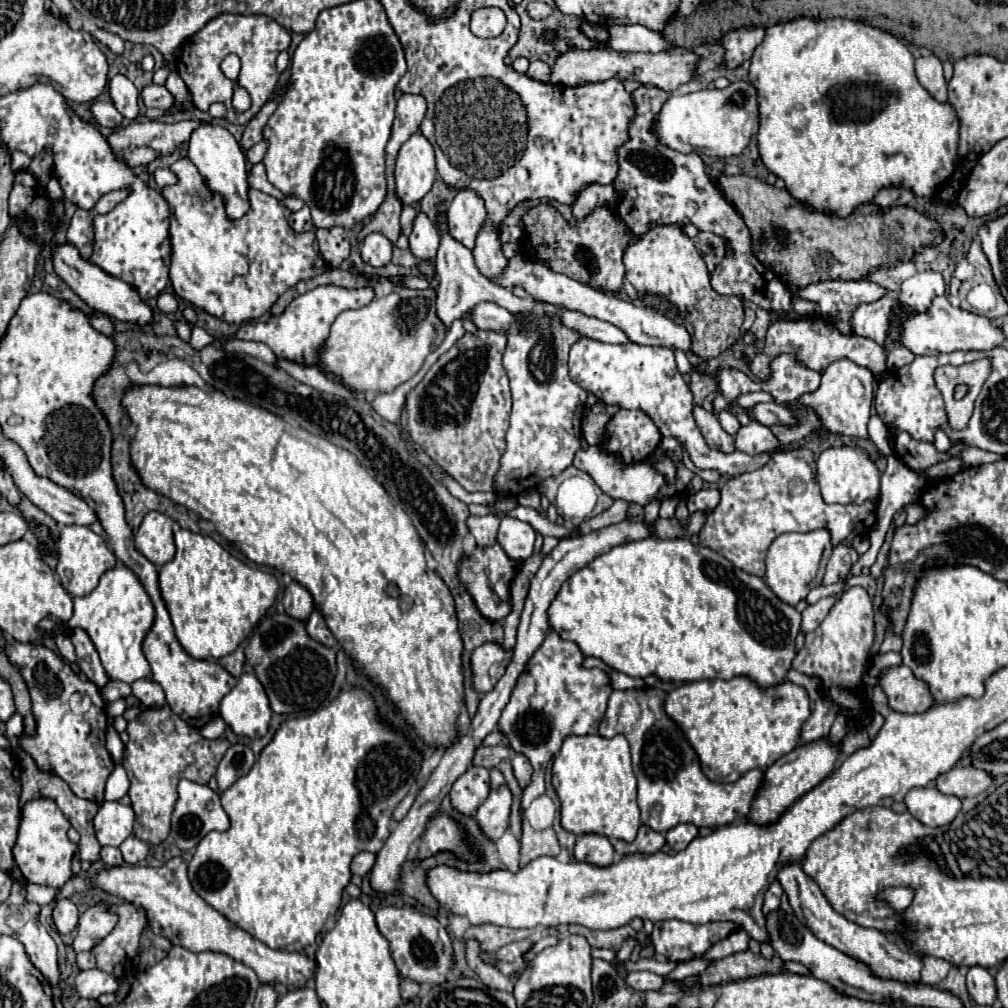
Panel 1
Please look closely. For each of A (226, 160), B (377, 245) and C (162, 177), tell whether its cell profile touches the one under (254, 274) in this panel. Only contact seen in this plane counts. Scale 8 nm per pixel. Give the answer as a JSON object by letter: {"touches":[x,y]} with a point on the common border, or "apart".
{"A":{"touches":[219,192]},"B":"apart","C":{"touches":[170,184]}}

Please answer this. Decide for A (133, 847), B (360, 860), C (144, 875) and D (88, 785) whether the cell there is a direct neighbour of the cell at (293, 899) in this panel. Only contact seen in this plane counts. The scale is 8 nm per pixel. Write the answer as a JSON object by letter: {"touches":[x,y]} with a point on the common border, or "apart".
{"A":"apart","B":{"touches":[357,854]},"C":{"touches":[231,921]},"D":"apart"}

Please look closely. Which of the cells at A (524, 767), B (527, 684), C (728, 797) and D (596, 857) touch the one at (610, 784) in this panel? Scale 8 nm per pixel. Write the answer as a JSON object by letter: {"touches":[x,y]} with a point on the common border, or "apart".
{"A":"apart","B":{"touches":[567,736]},"C":{"touches":[631,767]},"D":{"touches":[597,833]}}

